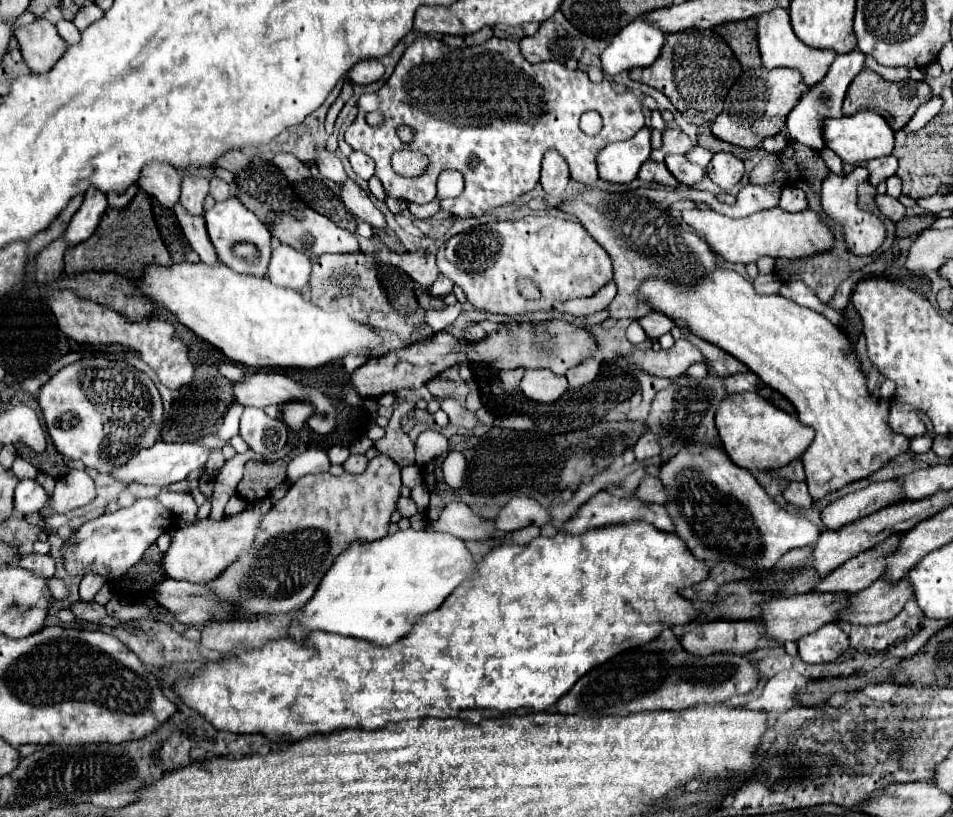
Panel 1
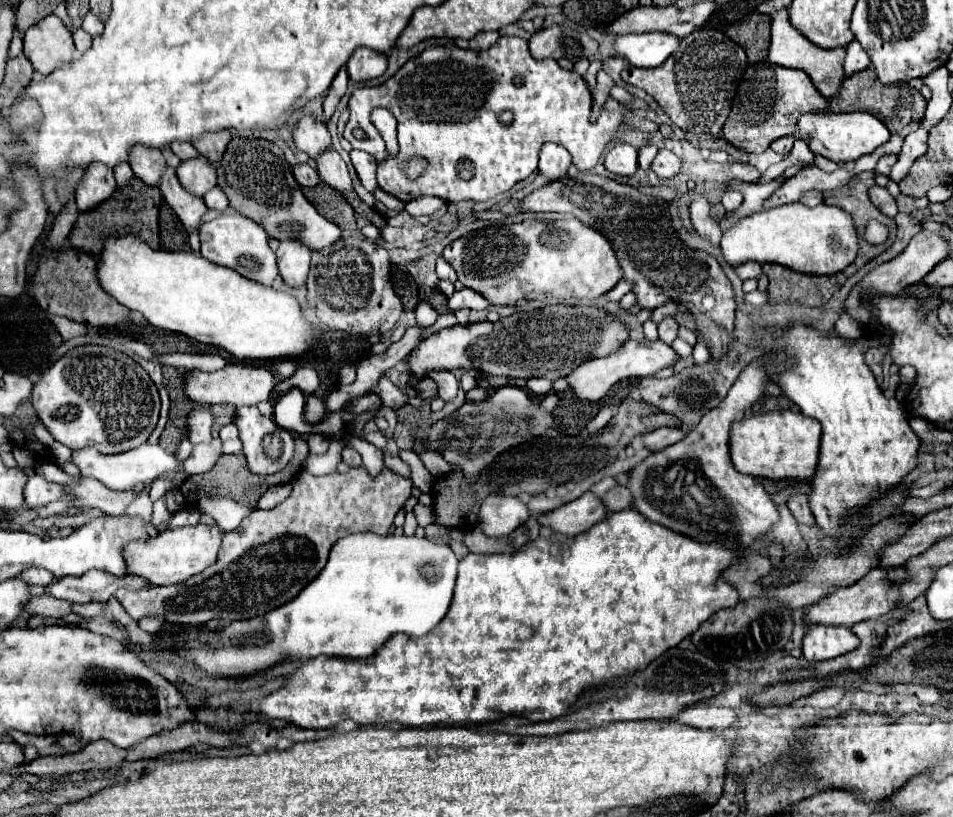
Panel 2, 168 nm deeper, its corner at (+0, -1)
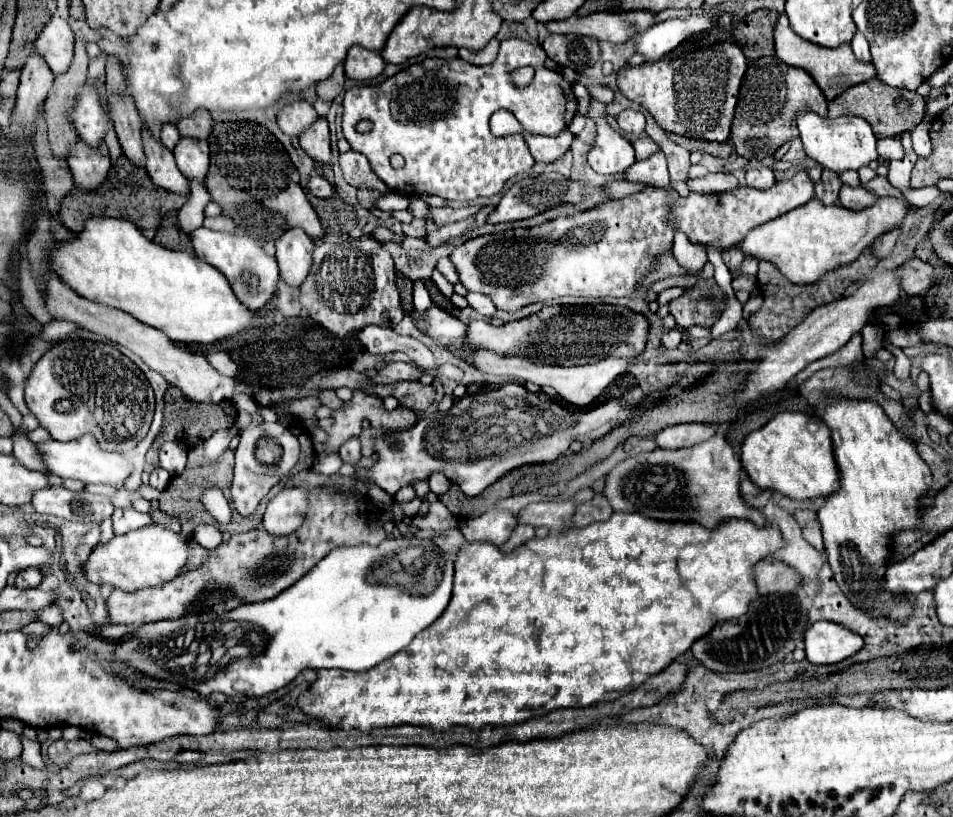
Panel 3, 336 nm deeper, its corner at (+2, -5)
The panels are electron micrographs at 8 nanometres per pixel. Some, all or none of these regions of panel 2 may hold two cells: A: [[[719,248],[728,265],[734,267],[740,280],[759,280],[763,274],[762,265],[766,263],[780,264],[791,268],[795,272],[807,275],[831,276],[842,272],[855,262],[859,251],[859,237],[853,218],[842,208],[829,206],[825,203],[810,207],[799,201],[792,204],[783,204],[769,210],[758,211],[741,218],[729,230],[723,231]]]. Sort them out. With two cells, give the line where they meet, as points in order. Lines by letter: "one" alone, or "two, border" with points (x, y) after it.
A: two, border (761, 265), (757, 261), (750, 260), (733, 266)

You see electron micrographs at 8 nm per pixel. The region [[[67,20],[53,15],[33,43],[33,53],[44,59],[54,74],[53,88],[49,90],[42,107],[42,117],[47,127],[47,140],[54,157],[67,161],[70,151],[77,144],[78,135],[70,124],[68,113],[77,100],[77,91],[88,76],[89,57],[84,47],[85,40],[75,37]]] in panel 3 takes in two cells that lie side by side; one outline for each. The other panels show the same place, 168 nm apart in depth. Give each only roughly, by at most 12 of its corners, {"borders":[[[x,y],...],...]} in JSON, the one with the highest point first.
{"borders":[[[53,15],[33,43],[52,74],[67,72],[75,35]],[[85,40],[73,60],[55,76],[42,107],[54,157],[67,161],[78,135],[68,113],[88,76]]]}

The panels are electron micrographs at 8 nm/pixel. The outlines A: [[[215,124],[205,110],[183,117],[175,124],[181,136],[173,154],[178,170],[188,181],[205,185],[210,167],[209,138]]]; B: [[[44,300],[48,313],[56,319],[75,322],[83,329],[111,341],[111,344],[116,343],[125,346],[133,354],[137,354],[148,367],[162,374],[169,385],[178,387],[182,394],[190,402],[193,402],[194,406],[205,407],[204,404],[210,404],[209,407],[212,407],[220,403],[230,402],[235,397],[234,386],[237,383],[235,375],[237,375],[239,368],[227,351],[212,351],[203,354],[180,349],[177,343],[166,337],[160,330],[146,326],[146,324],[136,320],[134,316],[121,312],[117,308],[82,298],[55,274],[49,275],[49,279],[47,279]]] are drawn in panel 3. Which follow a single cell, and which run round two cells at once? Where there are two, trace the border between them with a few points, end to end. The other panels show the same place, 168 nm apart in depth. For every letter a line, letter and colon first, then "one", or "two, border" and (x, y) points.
A: two, border (181, 137), (187, 136), (208, 141)
B: two, border (206, 354), (207, 361), (213, 367), (222, 373), (234, 377)

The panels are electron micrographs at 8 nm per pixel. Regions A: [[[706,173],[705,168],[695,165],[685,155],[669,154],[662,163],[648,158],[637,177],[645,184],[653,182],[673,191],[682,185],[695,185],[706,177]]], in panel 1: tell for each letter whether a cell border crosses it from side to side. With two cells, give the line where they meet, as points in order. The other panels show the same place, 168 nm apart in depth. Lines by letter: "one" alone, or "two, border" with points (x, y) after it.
A: two, border (664, 162), (665, 167), (683, 184)

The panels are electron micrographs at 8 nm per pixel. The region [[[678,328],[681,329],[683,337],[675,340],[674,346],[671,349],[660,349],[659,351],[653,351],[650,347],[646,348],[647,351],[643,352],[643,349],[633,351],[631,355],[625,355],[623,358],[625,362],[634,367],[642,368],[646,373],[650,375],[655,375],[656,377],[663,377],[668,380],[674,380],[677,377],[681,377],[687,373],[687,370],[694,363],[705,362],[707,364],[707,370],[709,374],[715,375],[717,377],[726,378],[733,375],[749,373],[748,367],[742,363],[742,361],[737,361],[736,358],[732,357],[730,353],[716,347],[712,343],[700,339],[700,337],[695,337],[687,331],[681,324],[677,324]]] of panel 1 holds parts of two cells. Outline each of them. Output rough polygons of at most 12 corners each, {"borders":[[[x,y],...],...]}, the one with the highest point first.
{"borders":[[[681,324],[683,338],[701,349],[709,374],[726,378],[749,373],[720,347],[695,337]],[[687,338],[671,349],[650,347],[625,355],[646,373],[674,380],[705,362]]]}

